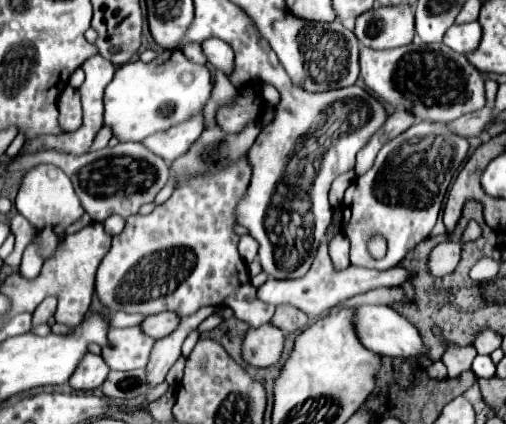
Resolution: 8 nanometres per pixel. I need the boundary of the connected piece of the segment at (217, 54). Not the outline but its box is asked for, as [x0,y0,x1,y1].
[203,37,235,77]

